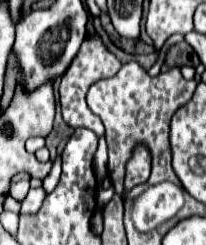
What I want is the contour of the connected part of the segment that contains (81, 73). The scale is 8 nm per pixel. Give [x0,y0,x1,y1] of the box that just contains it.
[59,37,121,137]

